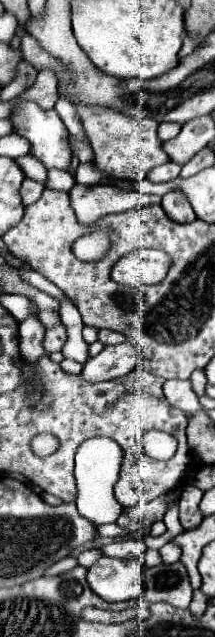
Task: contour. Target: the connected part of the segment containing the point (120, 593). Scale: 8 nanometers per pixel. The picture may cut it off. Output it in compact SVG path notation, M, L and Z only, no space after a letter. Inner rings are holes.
M102 556L88 568L90 588L106 602L124 602L142 596L144 560L118 560Z

